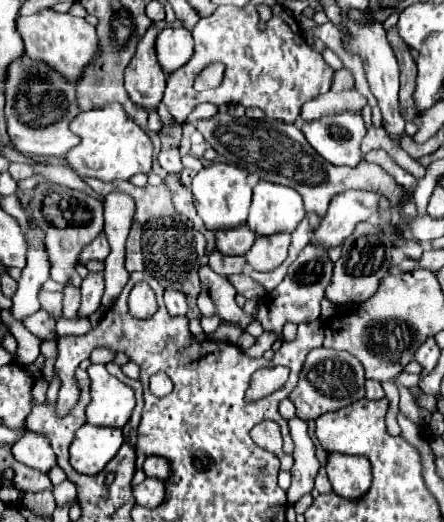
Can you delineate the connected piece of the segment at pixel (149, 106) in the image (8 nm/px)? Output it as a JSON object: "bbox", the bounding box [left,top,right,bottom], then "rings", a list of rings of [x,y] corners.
{"bbox":[124,28,166,112],"rings":[[[156,28],[146,30],[142,40],[138,42],[134,58],[124,70],[124,84],[130,94],[130,100],[134,100],[134,104],[144,106],[148,112],[158,108],[166,86],[166,76],[154,52],[156,36]]]}

